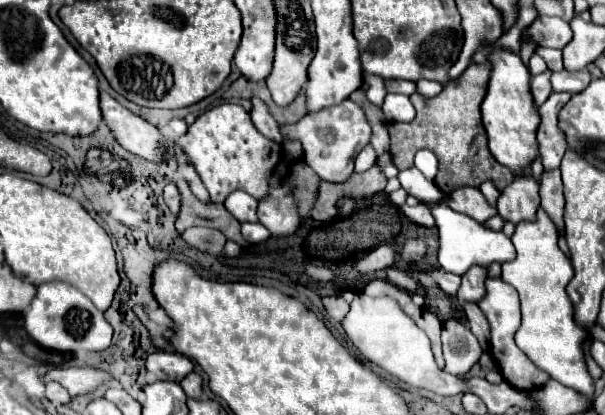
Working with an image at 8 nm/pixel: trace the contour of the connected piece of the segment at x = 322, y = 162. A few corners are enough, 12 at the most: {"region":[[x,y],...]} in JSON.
{"region":[[345,100],[281,126],[327,182],[353,174],[371,140],[363,110]]}

